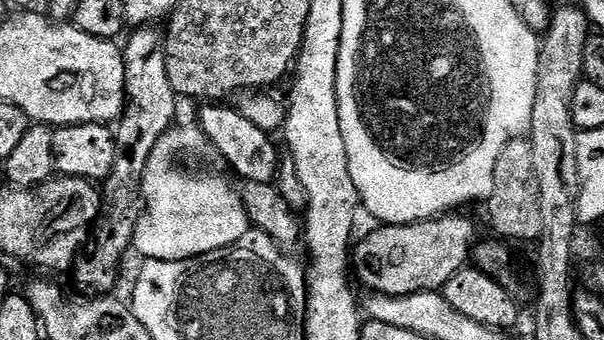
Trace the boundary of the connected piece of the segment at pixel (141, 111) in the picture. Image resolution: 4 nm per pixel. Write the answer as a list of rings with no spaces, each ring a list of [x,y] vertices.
[[[150,26],[147,28],[135,28],[128,33],[129,41],[123,44],[123,55],[125,57],[125,111],[121,113],[115,124],[115,135],[117,138],[117,157],[115,158],[115,166],[111,166],[111,174],[107,174],[107,178],[103,182],[103,195],[101,198],[101,218],[97,221],[90,237],[85,241],[84,248],[77,254],[76,260],[73,261],[71,269],[71,277],[73,276],[73,284],[78,288],[81,294],[113,294],[116,293],[117,279],[121,276],[121,259],[125,256],[125,251],[133,248],[133,235],[137,229],[137,223],[141,220],[141,213],[145,210],[145,202],[143,200],[143,174],[147,170],[147,162],[151,158],[151,154],[155,150],[155,146],[159,142],[159,138],[164,136],[170,128],[174,127],[177,116],[177,103],[179,97],[176,90],[171,86],[171,78],[167,78],[167,58],[165,57],[165,33],[160,27]]]

